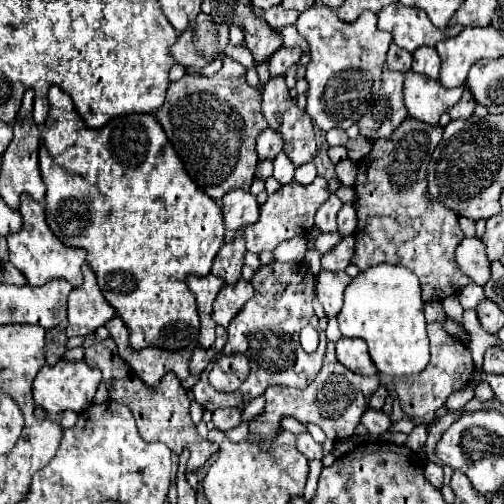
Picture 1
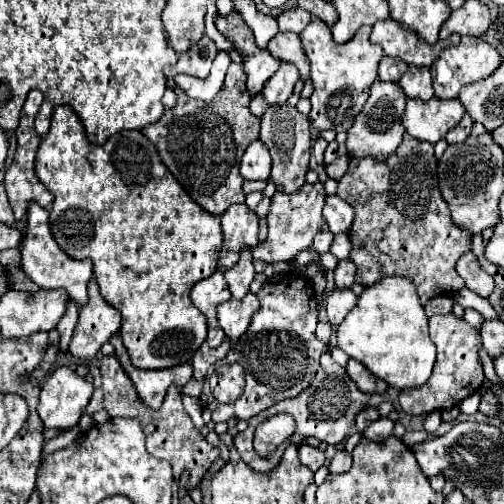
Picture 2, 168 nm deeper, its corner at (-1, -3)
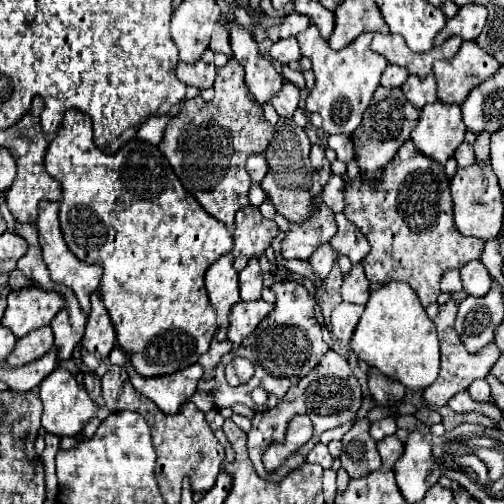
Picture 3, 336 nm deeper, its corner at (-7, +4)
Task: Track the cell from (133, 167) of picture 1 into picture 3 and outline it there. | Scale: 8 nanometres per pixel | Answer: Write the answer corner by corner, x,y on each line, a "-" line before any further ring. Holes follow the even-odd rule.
68,110
58,138
46,152
46,170
62,184
60,228
70,252
86,262
104,268
100,298
116,330
116,344
126,352
134,370
144,378
168,376
198,362
208,350
216,326
216,310
208,300
204,272
234,246
228,228
208,216
204,208
184,190
162,152
146,142
130,140
114,156
94,148
90,116

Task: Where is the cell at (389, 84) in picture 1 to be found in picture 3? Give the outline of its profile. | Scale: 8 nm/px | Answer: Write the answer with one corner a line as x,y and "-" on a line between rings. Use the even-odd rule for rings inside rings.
378,86
370,106
364,112
360,128
356,128
356,132
352,134
356,162
360,166
360,174
364,176
364,180
378,180
382,168
396,156
398,148
410,138
410,132
418,122
418,114
420,112
416,112
416,108
412,108
408,100
404,100
402,90
388,90

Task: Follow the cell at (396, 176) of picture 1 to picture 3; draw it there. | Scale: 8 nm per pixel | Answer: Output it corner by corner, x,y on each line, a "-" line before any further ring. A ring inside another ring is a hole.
410,140
402,144
394,160
382,170
380,180
372,180
372,184
362,176
346,180
344,194
346,218
360,228
372,246
370,254
362,260
372,284
386,284
392,280
406,282
414,288
422,306
428,306
436,302
440,294
440,276
448,268
462,268
470,260
480,258
484,242
456,232
450,180
444,168
432,164
432,160
424,160

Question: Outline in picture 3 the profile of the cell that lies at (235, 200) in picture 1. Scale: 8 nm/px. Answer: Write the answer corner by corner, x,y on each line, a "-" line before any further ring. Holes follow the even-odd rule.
248,206
236,214
234,224
234,268
240,272
250,258
260,258
278,234
274,220
266,220
258,208

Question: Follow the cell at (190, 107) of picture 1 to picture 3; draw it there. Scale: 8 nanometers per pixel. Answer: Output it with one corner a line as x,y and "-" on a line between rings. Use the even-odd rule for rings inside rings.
228,60
228,64
218,70
214,92
216,96
212,102
204,102
202,98
186,100
180,114
168,122
158,148
198,204
210,216
232,228
234,214
250,204
248,190
252,182
244,168
246,160
268,148
274,126
264,120
262,106
256,104
256,98
248,92
244,70
236,60

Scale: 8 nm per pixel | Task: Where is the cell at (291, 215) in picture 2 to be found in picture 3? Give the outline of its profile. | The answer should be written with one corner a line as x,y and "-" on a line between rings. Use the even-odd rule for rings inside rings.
314,198
318,210
304,224
290,224
290,232
282,240
282,256
286,260
308,260
320,244
326,244
336,234
334,214
324,208
320,198

